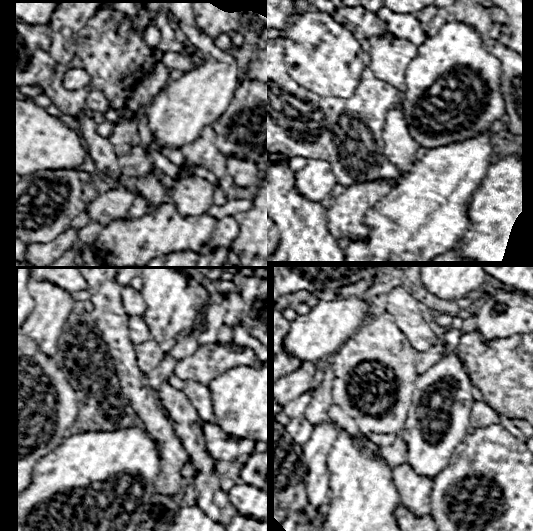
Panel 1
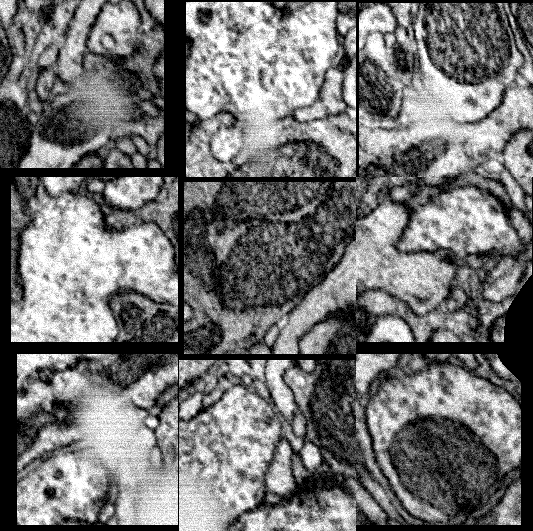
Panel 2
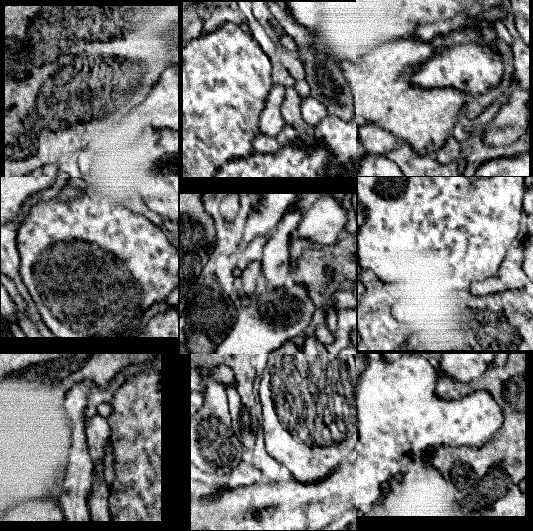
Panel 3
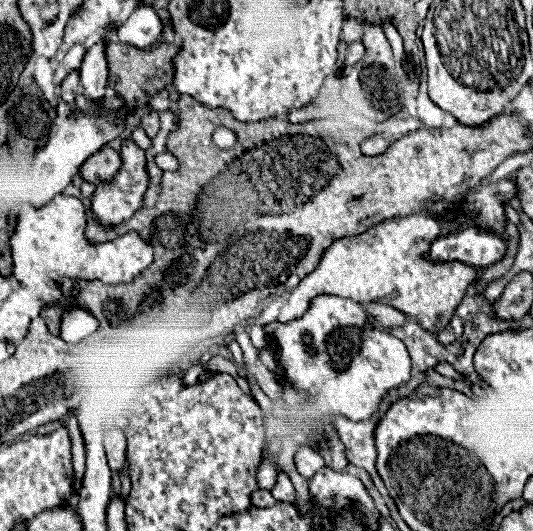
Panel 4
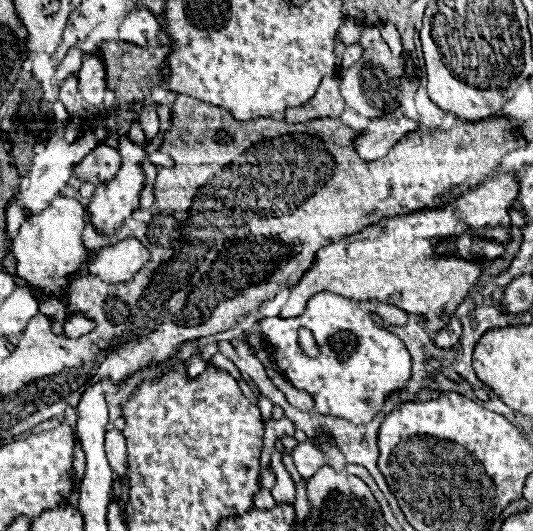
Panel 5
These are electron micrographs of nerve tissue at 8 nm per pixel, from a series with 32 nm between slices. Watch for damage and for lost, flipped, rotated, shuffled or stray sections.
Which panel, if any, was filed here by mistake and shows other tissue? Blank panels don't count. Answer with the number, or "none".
1

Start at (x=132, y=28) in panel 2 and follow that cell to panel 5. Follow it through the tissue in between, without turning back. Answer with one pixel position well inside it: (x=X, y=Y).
(x=143, y=25)

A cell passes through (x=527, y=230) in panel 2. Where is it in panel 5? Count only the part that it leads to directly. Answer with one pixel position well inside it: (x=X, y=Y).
(x=520, y=293)

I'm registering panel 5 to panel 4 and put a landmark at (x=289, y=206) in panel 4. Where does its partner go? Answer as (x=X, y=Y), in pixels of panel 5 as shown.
(x=289, y=206)

